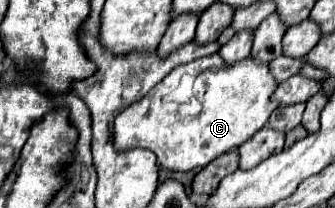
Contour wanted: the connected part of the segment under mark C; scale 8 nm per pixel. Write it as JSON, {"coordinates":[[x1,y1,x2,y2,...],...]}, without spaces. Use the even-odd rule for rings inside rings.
{"coordinates":[[213,53,201,59,195,59,191,63,183,63,177,65,161,83,157,83,141,101,129,105,117,119,115,119,115,149,117,151,129,151,135,147,145,147,151,149,157,157,159,157,159,165,169,169,169,171,191,171,195,167,205,167,209,161,213,161,215,157,219,157,221,153,229,151,231,147,239,147,243,141,251,139,269,119,269,115,273,113,273,109,277,107,275,101,271,101,271,93,275,91,277,83,269,73,269,67,247,57,231,67,223,67,223,59],[191,73,195,75,195,93,199,93,199,101,203,103,203,111,195,117,187,117,187,119,177,119,173,113,173,103,163,105,161,99,165,93,171,93,171,89,175,89,179,85,181,75]]}

